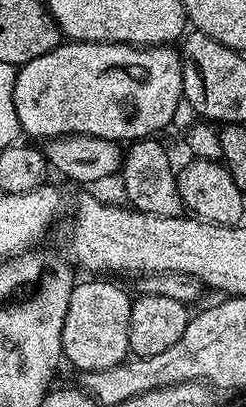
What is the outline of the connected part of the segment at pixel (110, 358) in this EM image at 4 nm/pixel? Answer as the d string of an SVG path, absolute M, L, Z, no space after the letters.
M90 280L94 282L79 281L75 285L72 296L68 300L68 316L64 316L64 328L62 329L62 356L67 363L71 362L72 365L78 369L78 372L89 372L91 370L107 370L113 366L118 366L120 363L127 361L128 355L131 353L130 348L130 308L132 305L131 295L126 295L120 287L117 286L117 281L114 280Z

